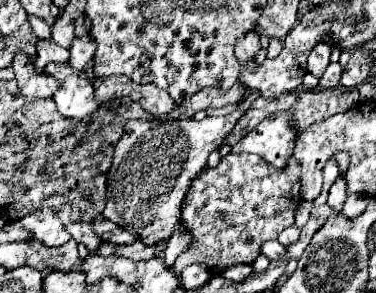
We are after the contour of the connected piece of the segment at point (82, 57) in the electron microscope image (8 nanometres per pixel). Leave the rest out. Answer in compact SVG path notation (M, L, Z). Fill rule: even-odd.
M86 35L86 37L76 37L76 39L72 41L72 45L70 45L70 61L68 61L68 63L70 63L74 69L82 71L84 65L86 65L88 61L92 61L94 53L96 53L96 43L94 43L94 39L92 39L90 35Z

